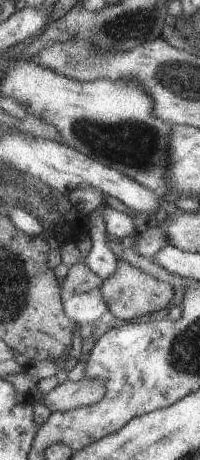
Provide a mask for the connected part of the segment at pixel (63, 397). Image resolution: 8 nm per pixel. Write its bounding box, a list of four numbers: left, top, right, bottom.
[43,377,106,413]

